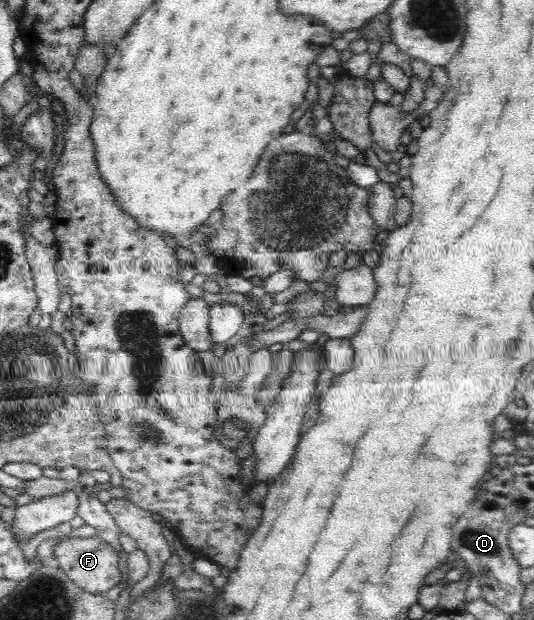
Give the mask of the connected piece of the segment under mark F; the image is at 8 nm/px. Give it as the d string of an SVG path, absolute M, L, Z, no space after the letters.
M97 537L63 541L53 549L53 553L55 557L53 563L65 571L68 578L73 580L76 586L83 591L101 595L121 584L122 576L117 561L118 553Z

